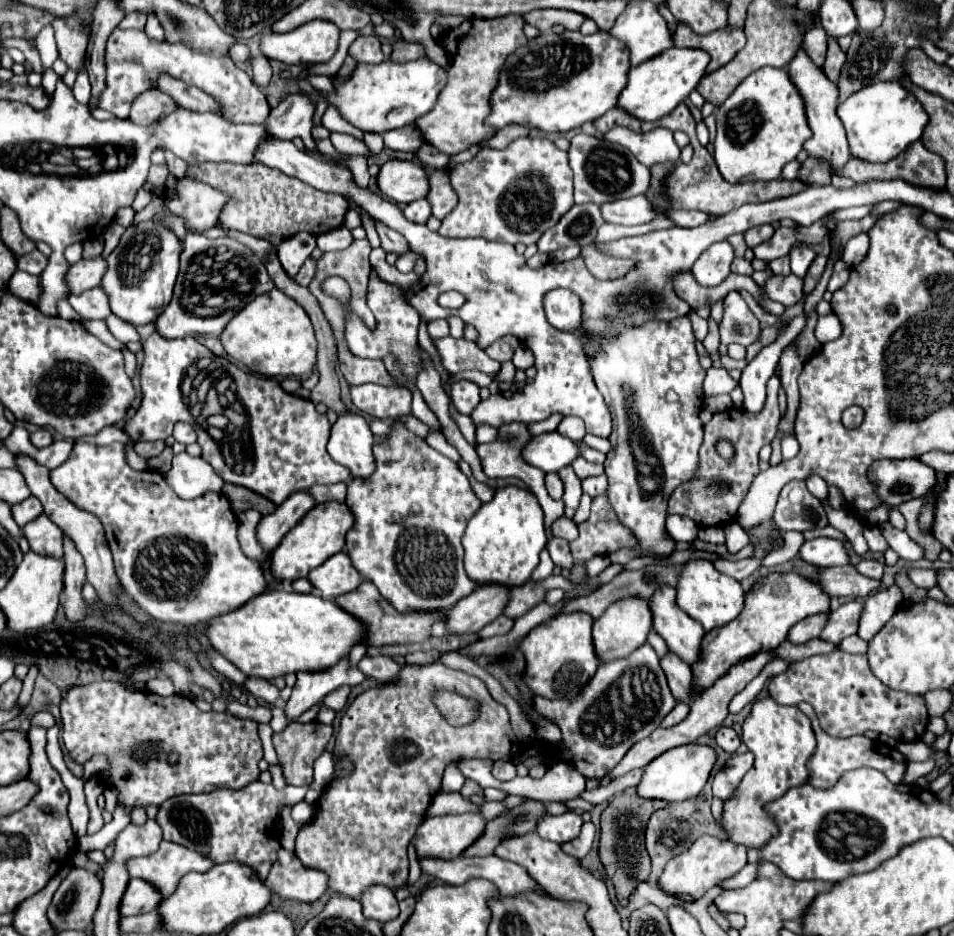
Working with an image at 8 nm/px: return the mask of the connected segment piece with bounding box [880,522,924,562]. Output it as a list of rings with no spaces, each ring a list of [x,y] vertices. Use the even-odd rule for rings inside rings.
[[[884,522],[880,524],[880,530],[884,534],[886,540],[890,540],[890,548],[904,560],[920,560],[924,558],[924,550],[922,546],[918,546],[904,530],[898,530],[894,528],[890,522]]]

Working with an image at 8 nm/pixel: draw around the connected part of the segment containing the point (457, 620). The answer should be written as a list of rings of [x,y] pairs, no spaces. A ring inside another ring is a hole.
[[[478,586],[478,590],[474,590],[466,598],[462,598],[452,610],[448,610],[448,628],[454,634],[476,634],[486,624],[504,614],[508,600],[508,586]]]

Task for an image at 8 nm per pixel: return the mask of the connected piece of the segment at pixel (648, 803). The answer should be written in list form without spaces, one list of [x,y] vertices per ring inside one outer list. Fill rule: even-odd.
[[[628,788],[622,794],[618,794],[608,808],[602,812],[602,836],[600,836],[600,860],[604,862],[606,874],[614,882],[618,900],[622,906],[626,906],[626,898],[634,892],[638,880],[646,880],[650,874],[650,858],[644,848],[644,828],[654,810],[660,810],[668,806],[664,800],[650,800],[640,798],[636,788]]]

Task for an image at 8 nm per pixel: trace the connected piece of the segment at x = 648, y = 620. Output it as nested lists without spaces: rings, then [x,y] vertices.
[[[624,598],[608,606],[608,610],[598,620],[594,620],[594,626],[592,626],[594,650],[600,664],[628,658],[634,650],[638,650],[646,642],[646,634],[650,626],[652,626],[652,614],[648,614],[648,602],[640,598]]]

